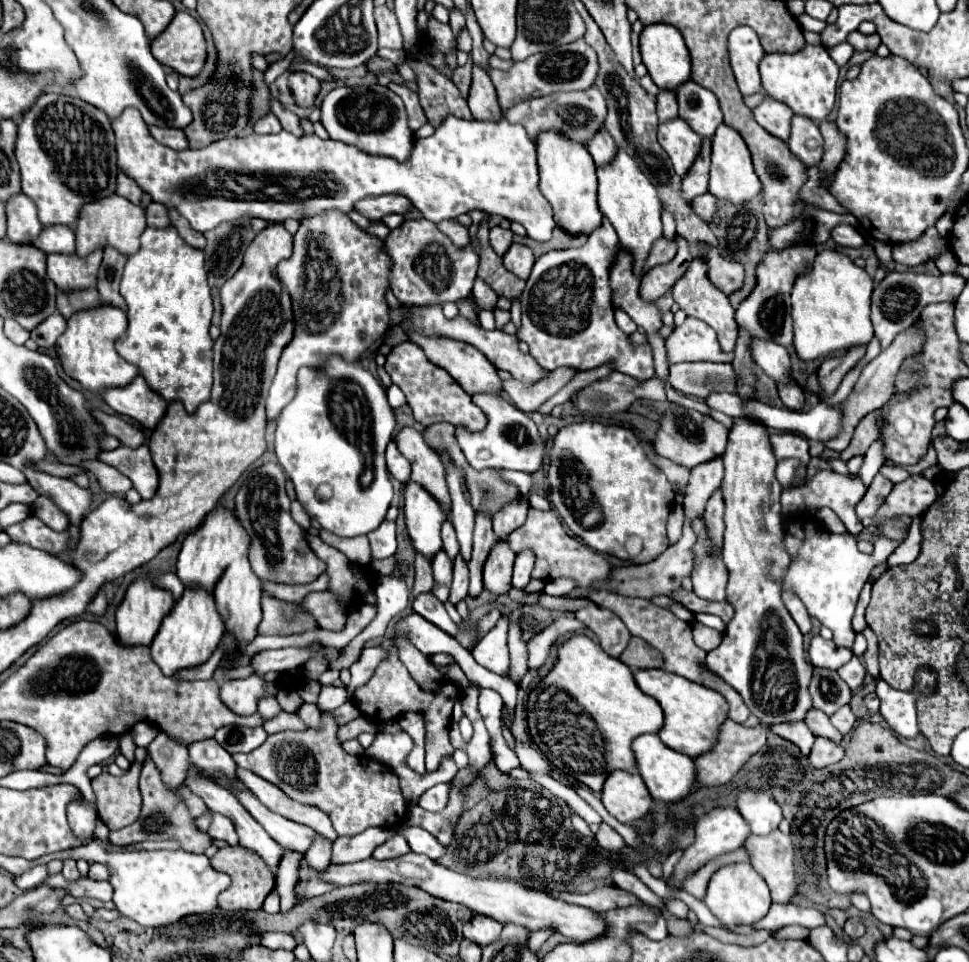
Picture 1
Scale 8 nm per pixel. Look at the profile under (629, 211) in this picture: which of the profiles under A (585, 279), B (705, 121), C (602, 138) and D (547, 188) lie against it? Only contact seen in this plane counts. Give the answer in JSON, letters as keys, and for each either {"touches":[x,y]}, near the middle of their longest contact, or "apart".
{"A":{"touches":[613,228]},"B":"apart","C":{"touches":[611,158]},"D":{"touches":[596,193]}}

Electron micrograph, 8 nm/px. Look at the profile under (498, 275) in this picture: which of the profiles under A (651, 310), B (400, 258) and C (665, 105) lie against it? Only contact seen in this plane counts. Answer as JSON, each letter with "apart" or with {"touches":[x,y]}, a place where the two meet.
{"A":"apart","B":{"touches":[478,260]},"C":"apart"}

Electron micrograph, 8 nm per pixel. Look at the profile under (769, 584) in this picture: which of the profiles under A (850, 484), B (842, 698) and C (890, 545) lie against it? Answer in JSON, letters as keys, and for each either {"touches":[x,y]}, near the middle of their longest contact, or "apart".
{"A":{"touches":[780,504]},"B":{"touches":[808,688]},"C":{"touches":[787,551]}}

